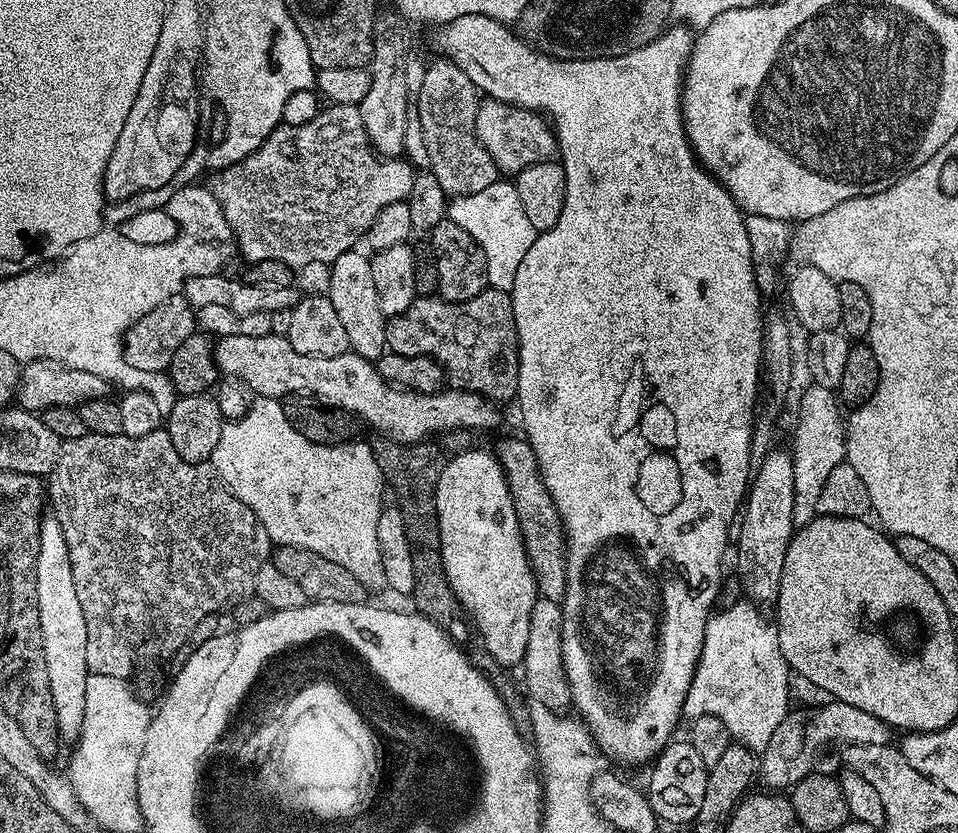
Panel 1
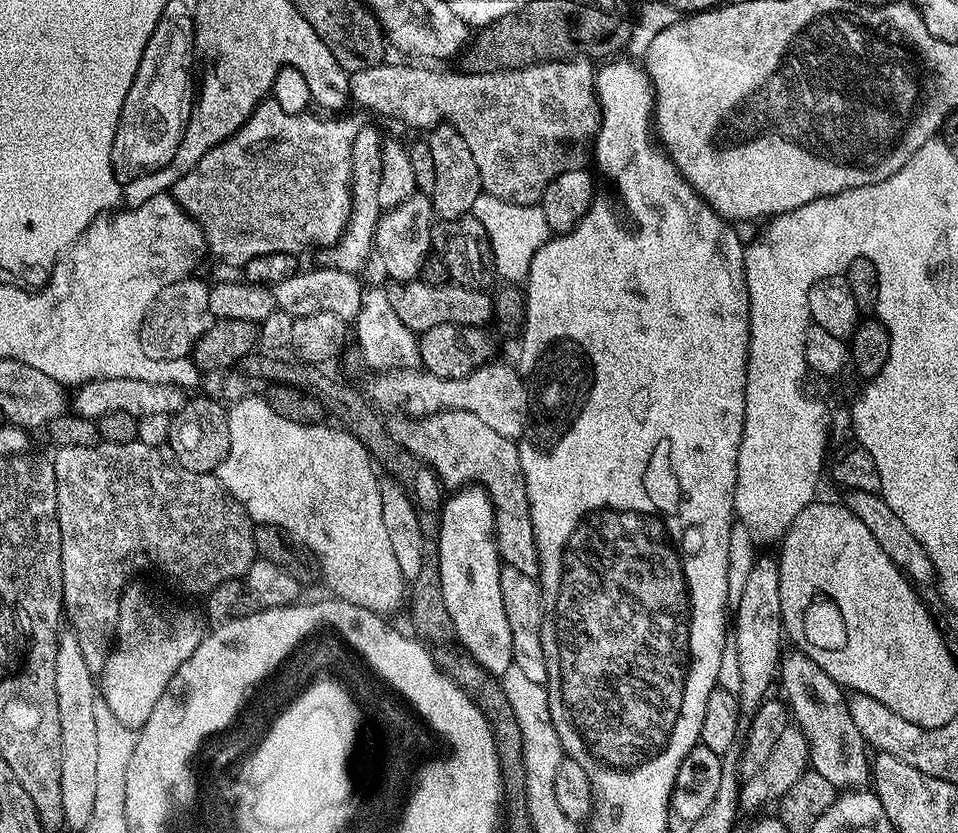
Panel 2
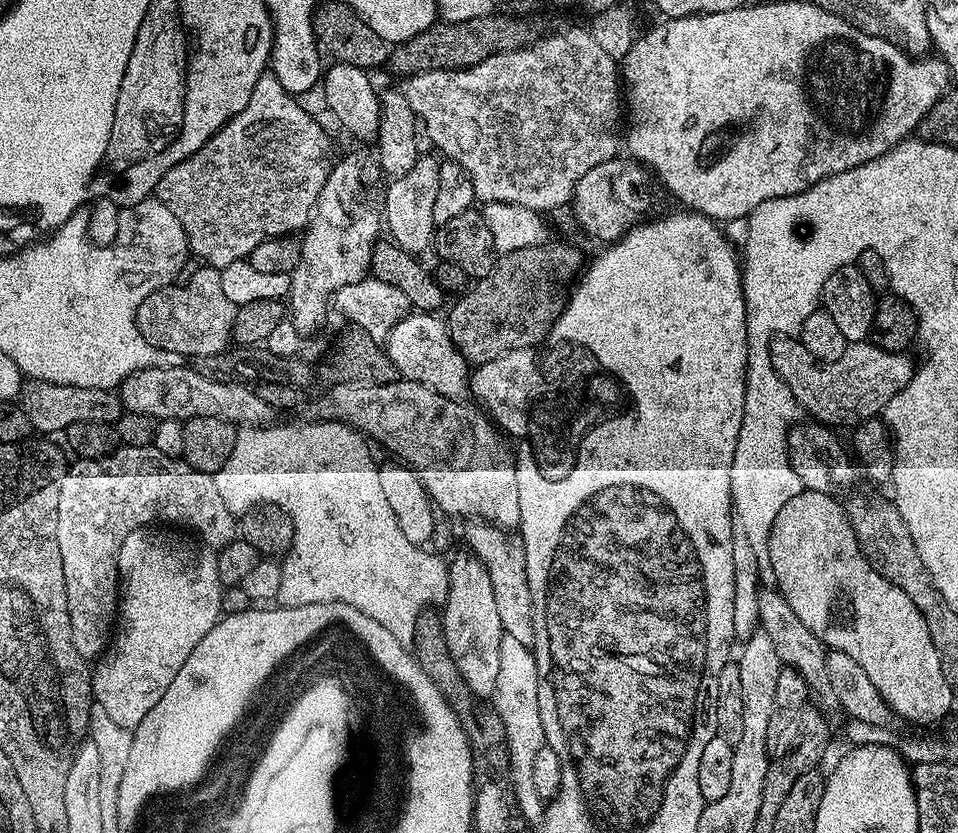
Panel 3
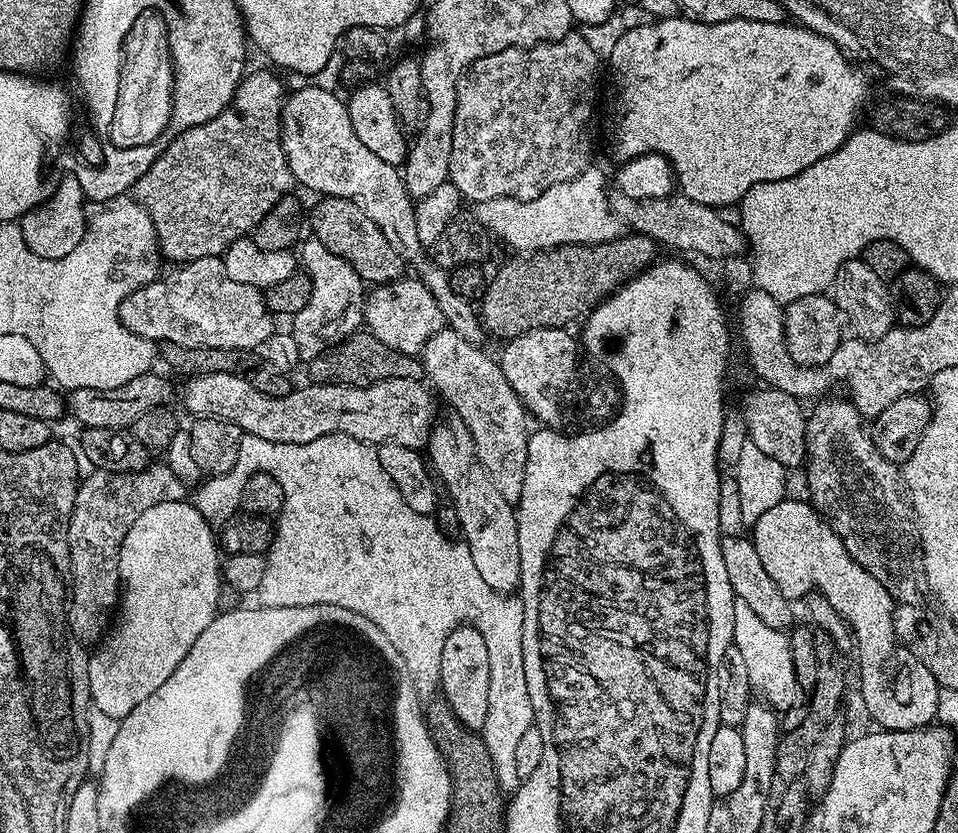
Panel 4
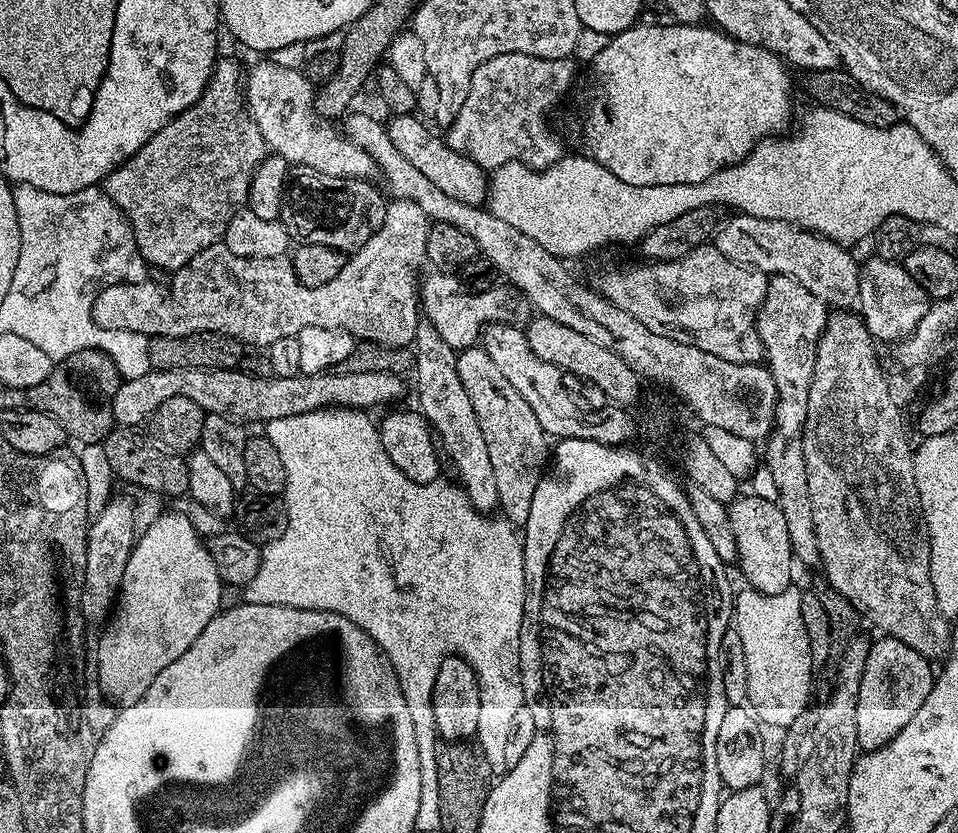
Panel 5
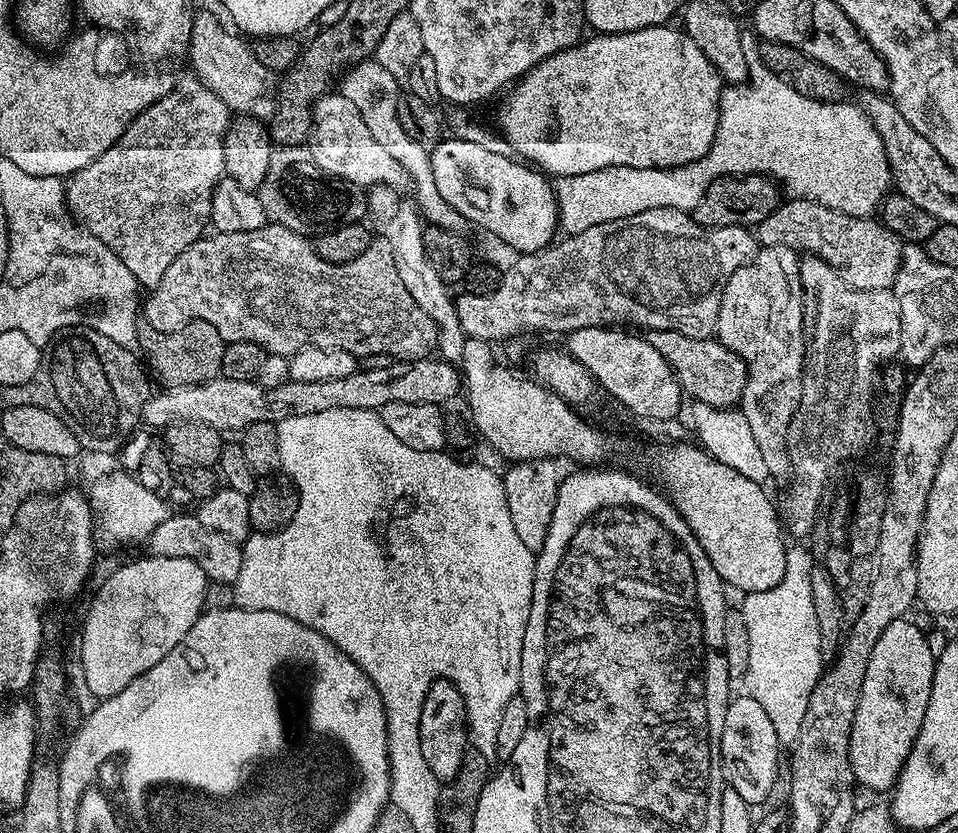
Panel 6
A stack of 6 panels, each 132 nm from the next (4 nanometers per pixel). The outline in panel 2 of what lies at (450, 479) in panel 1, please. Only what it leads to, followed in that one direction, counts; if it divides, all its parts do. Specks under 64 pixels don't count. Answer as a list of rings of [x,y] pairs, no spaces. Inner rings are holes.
[[[469,484],[455,489],[443,501],[438,515],[442,602],[450,610],[456,639],[491,676],[499,678],[512,665],[512,638],[506,606],[502,604],[502,561],[496,548],[496,511],[492,509],[492,499],[486,488]]]

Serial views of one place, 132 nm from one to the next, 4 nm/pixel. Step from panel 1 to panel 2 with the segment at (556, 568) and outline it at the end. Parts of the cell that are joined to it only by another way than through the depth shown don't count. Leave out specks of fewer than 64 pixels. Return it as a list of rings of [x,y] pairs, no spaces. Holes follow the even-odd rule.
[[[446,408],[419,418],[404,418],[394,435],[420,460],[425,460],[440,478],[441,485],[455,490],[469,484],[479,484],[488,490],[492,509],[496,511],[496,548],[504,564],[522,570],[522,574],[539,577],[540,554],[532,525],[530,502],[517,441],[502,438],[491,426],[486,426],[478,414]]]

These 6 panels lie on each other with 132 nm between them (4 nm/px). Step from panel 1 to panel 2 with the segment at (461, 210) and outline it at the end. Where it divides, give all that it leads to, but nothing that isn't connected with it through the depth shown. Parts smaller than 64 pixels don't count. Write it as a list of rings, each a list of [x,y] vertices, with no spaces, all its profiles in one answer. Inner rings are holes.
[[[485,195],[482,202],[477,203],[474,212],[478,222],[486,226],[486,234],[490,238],[492,247],[492,257],[496,263],[496,276],[500,278],[505,276],[508,282],[527,281],[530,262],[534,254],[538,254],[540,247],[550,239],[550,229],[543,207],[539,203],[511,204],[497,196]]]

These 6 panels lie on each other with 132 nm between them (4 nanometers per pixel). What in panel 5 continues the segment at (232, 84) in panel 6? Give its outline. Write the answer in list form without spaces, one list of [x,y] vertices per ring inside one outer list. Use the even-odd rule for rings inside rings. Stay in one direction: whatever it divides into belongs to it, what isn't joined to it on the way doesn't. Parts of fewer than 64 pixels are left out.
[[[256,64],[247,69],[243,85],[244,102],[248,113],[258,126],[265,145],[289,166],[310,166],[318,174],[330,174],[330,178],[368,180],[377,175],[376,163],[335,123],[316,113],[316,88],[296,68],[283,68],[280,64]]]

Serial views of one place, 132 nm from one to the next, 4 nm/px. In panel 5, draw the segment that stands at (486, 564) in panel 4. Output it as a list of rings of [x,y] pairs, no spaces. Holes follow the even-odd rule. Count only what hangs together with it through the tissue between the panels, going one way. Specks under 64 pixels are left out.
[[[421,326],[416,329],[414,341],[416,392],[420,395],[420,405],[418,411],[425,420],[428,421],[433,433],[438,437],[439,447],[443,455],[452,459],[452,464],[456,467],[459,483],[465,492],[468,493],[470,502],[475,508],[488,510],[492,505],[499,505],[498,482],[494,482],[494,466],[490,462],[490,450],[486,450],[486,438],[482,426],[474,412],[474,402],[470,402],[470,394],[466,386],[462,386],[462,378],[458,378],[456,369],[457,349],[450,347],[438,334],[438,330],[431,326]]]

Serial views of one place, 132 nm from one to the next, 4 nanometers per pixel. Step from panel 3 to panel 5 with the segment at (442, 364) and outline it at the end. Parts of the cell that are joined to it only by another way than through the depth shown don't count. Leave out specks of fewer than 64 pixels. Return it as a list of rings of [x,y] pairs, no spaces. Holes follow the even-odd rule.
[[[483,347],[463,349],[457,355],[456,369],[458,378],[462,378],[462,386],[466,386],[470,394],[470,402],[474,402],[474,412],[486,438],[486,450],[490,450],[494,482],[498,482],[499,511],[504,511],[501,512],[503,519],[509,524],[522,526],[528,520],[538,482],[550,464],[550,437],[542,422],[538,422],[534,410],[530,410],[526,398],[506,382],[502,370],[494,366],[490,354],[486,354]]]

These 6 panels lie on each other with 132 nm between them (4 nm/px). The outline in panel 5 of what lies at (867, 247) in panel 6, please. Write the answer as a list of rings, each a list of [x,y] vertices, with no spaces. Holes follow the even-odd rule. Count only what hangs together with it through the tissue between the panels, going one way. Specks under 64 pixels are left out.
[[[734,214],[726,224],[721,223],[714,236],[714,247],[734,262],[747,268],[757,268],[772,276],[792,276],[810,294],[836,310],[848,310],[860,299],[861,265],[849,249],[835,244],[817,232],[809,232],[797,224],[787,224],[774,218],[754,218]]]

